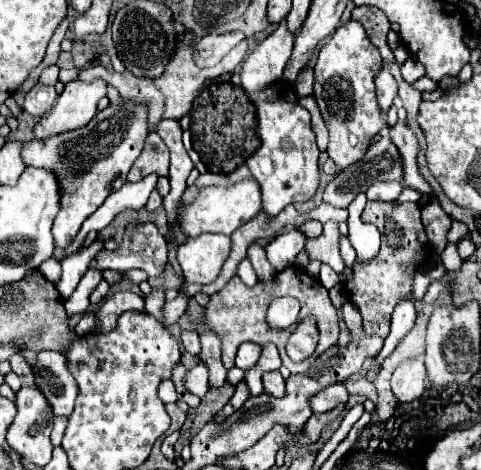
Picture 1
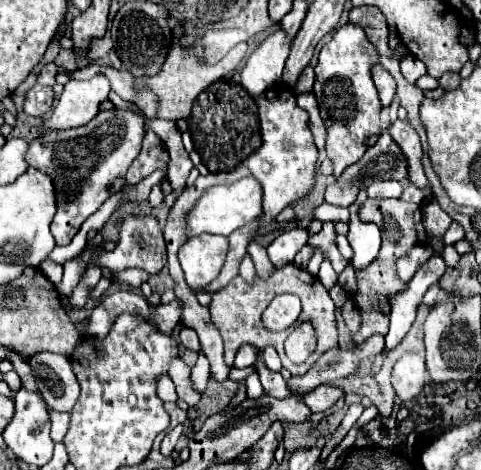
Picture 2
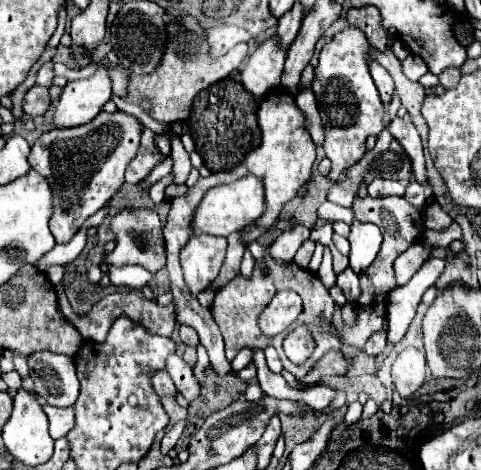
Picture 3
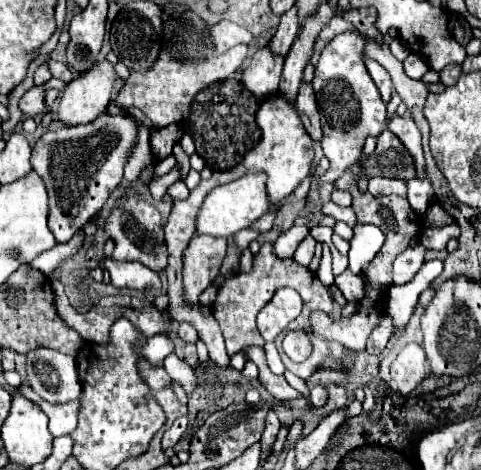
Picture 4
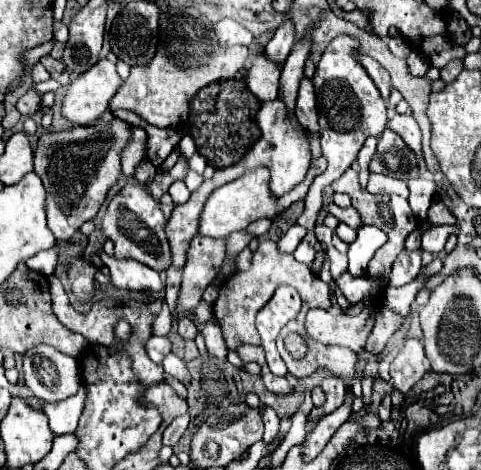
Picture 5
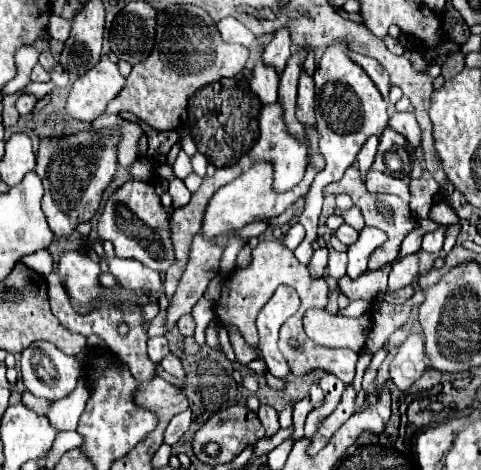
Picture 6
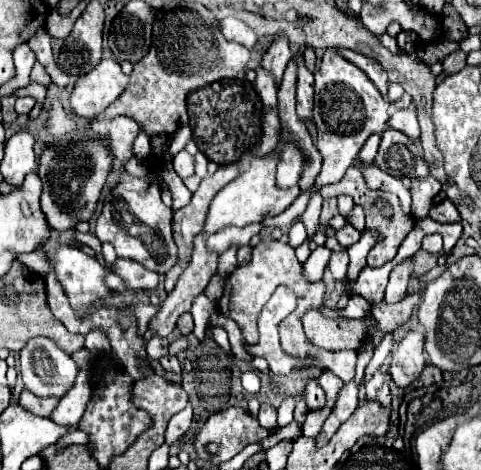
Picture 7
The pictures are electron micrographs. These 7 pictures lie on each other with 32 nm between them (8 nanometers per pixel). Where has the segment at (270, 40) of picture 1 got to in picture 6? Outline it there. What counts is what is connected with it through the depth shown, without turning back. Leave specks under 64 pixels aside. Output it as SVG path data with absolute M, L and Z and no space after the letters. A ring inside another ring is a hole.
M258 60L254 70L252 70L252 80L250 80L250 88L252 92L256 92L256 96L260 96L262 104L276 104L276 90L278 90L278 76L272 68L264 68L264 62Z

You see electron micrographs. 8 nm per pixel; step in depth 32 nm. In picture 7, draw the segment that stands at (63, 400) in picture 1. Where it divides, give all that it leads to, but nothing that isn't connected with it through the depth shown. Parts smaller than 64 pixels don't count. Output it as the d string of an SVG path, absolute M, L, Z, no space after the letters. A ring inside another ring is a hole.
M46 336L32 338L22 350L20 350L20 374L30 392L36 396L58 396L62 398L74 384L74 378L78 374L78 366L74 360L56 346L56 342L48 340Z

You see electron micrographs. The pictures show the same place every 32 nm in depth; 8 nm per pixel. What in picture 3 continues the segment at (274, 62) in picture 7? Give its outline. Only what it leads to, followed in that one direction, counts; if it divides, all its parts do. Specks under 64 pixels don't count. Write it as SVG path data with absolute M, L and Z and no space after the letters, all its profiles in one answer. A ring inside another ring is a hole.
M296 2L296 4L292 6L292 10L288 10L288 12L280 18L280 24L278 24L276 36L278 36L278 46L280 46L282 50L288 50L288 48L290 48L292 40L296 38L296 34L298 34L298 30L300 30L300 24L302 24L302 6L300 6L300 2Z

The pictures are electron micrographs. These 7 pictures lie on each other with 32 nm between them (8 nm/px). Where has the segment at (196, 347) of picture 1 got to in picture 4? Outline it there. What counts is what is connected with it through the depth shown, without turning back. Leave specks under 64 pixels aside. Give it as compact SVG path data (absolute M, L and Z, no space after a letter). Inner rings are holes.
M180 322L180 326L178 326L178 336L180 336L184 342L196 342L198 332L196 332L196 328L194 328L190 322Z

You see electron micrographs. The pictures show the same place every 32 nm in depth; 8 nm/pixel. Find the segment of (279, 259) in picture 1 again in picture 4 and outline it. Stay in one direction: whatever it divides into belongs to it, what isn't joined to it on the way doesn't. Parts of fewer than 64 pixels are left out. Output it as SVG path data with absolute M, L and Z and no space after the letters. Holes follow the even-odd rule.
M292 226L286 234L282 234L276 242L274 242L274 252L280 256L280 258L286 258L286 256L292 256L298 248L298 244L308 236L308 228L306 226Z

